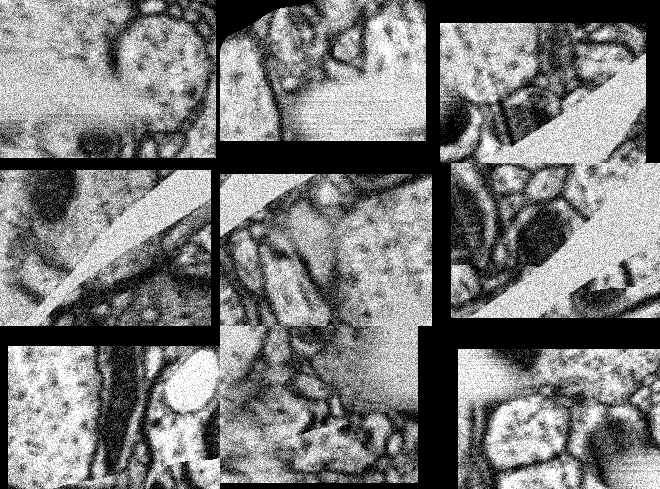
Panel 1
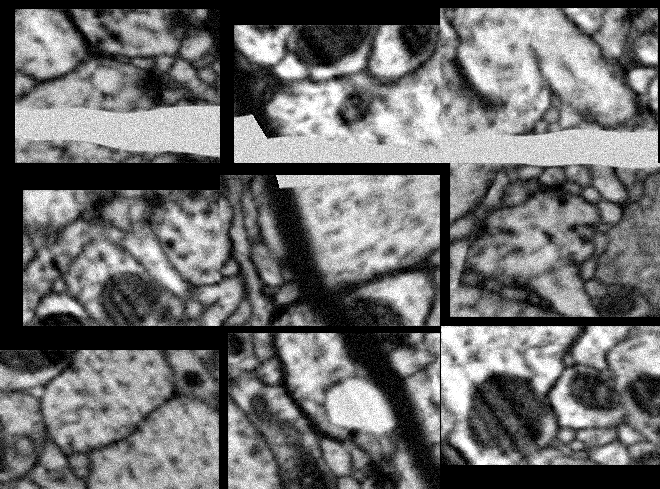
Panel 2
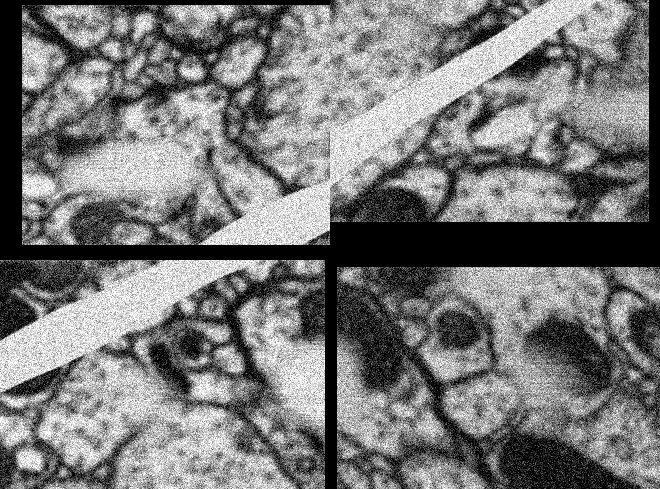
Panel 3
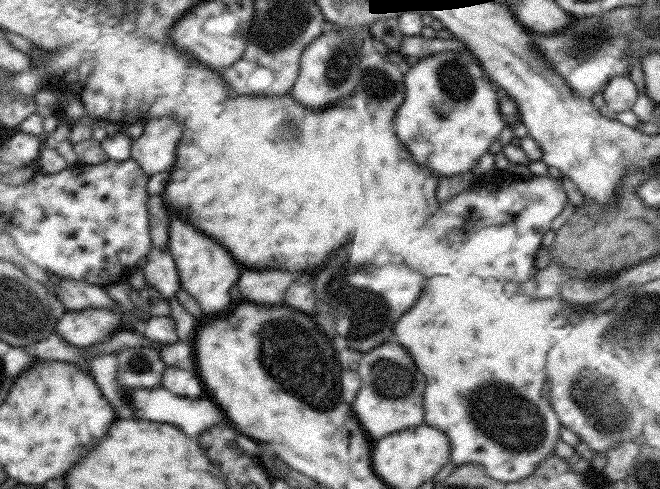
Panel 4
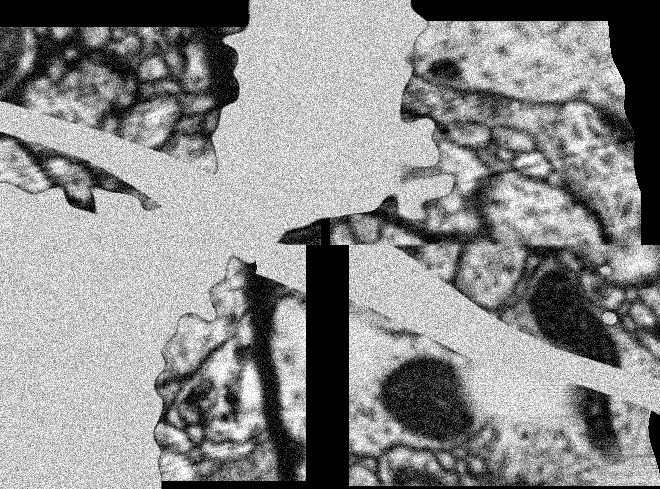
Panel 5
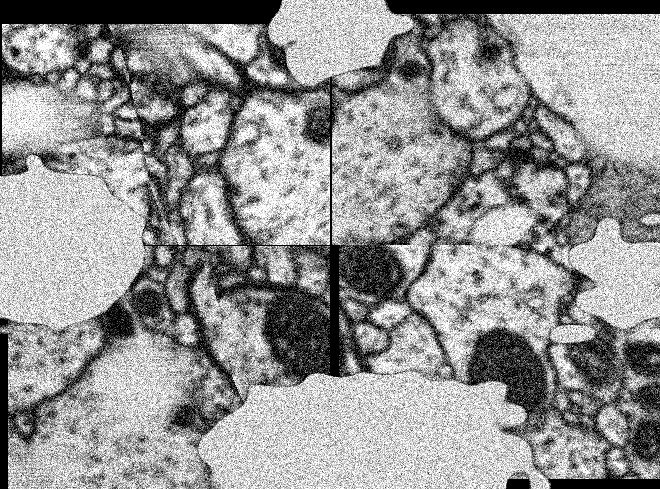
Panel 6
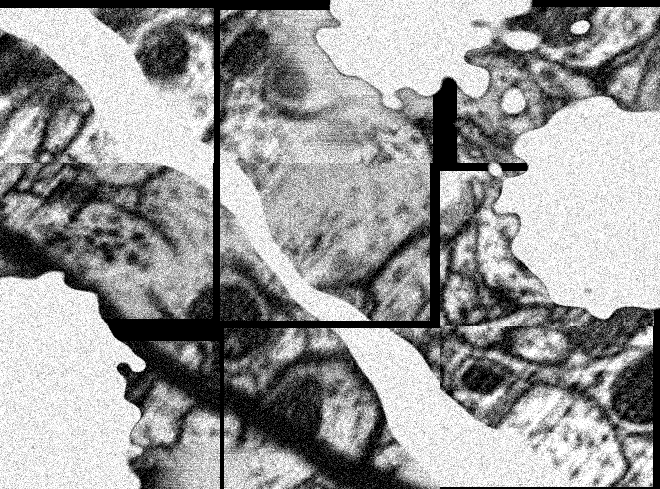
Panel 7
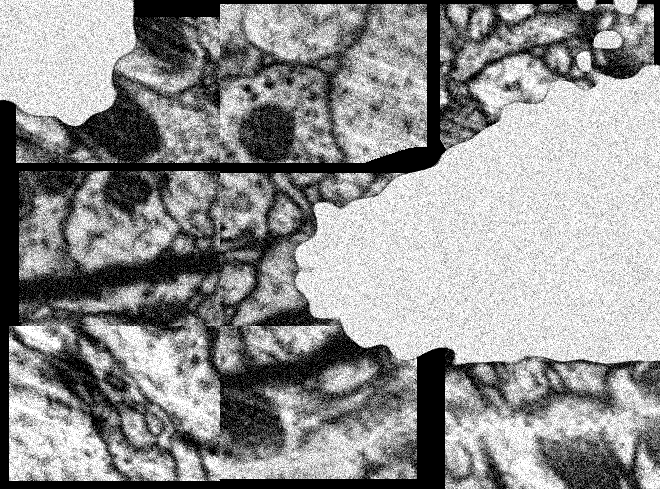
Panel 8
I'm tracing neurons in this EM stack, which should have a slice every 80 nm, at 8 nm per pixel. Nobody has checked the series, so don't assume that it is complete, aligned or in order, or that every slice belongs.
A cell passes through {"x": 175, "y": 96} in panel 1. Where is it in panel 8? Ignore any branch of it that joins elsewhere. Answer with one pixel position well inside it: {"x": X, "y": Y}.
{"x": 117, "y": 225}

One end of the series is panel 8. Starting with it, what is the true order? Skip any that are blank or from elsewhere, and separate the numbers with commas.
8, 7, 4, 3, 5, 6, 2, 1

